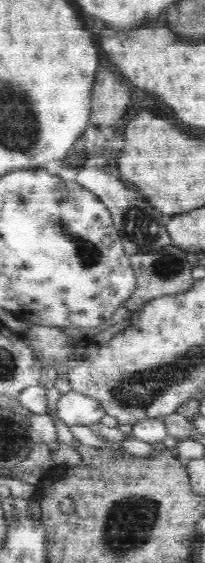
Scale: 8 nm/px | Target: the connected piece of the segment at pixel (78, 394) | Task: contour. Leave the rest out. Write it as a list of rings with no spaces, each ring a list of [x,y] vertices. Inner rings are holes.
[[[74,389],[54,396],[54,402],[57,417],[61,418],[68,426],[89,426],[100,421],[107,414],[100,401],[90,397],[87,393]]]

